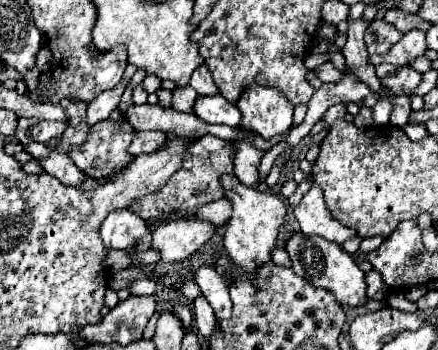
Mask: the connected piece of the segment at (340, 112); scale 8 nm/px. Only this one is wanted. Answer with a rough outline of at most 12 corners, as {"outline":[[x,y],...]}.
{"outline":[[343,103],[330,107],[322,115],[324,131],[330,129],[336,119],[346,115]]}

